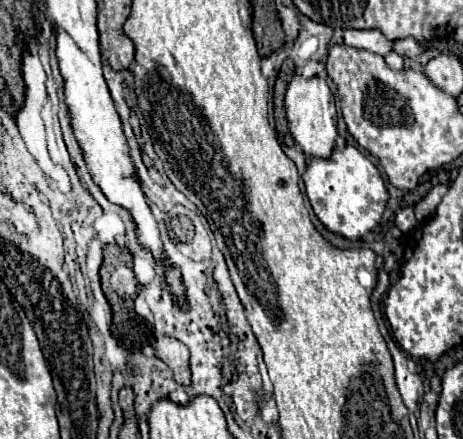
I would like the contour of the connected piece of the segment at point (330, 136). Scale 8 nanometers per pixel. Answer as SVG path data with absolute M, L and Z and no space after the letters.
M300 75L292 77L286 91L286 119L296 145L302 147L302 151L308 157L328 159L332 155L334 141L338 137L338 131L336 131L338 115L336 115L336 99L324 79L320 77L304 79Z

